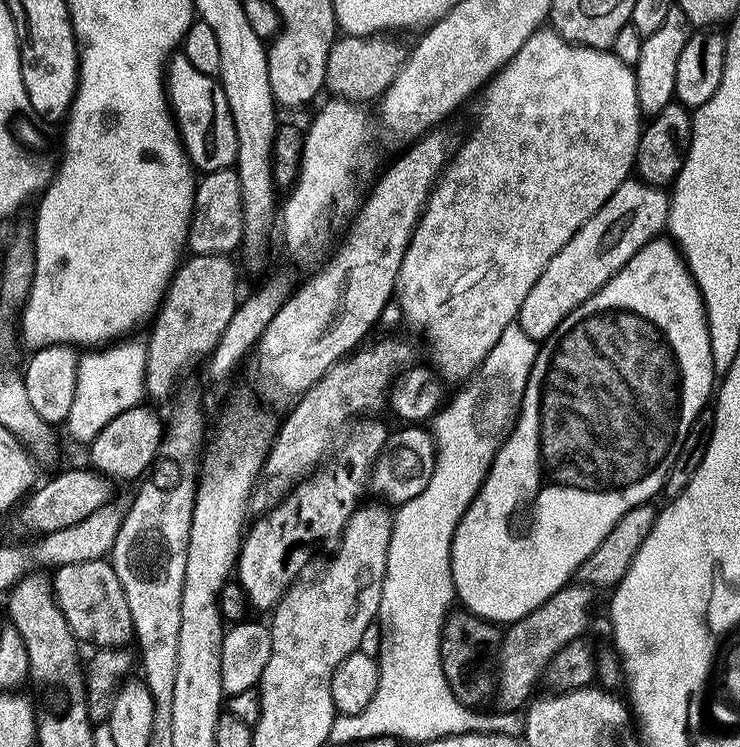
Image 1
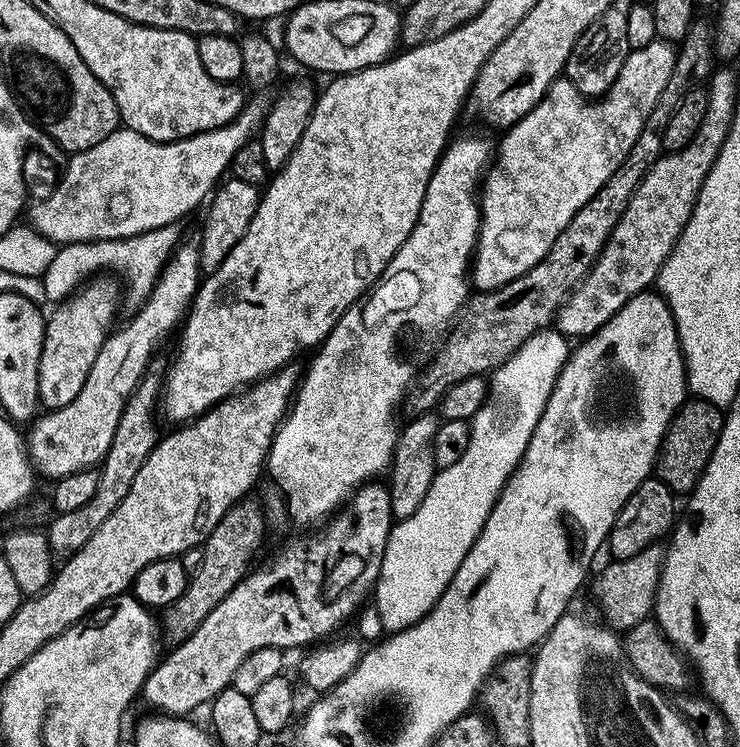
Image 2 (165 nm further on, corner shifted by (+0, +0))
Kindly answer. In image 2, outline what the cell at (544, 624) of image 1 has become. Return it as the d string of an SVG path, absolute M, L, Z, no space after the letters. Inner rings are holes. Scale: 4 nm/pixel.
M659 543L634 554L634 558L612 560L596 580L596 592L604 607L603 619L617 630L633 628L653 615L660 594L660 575L664 572L665 549Z

